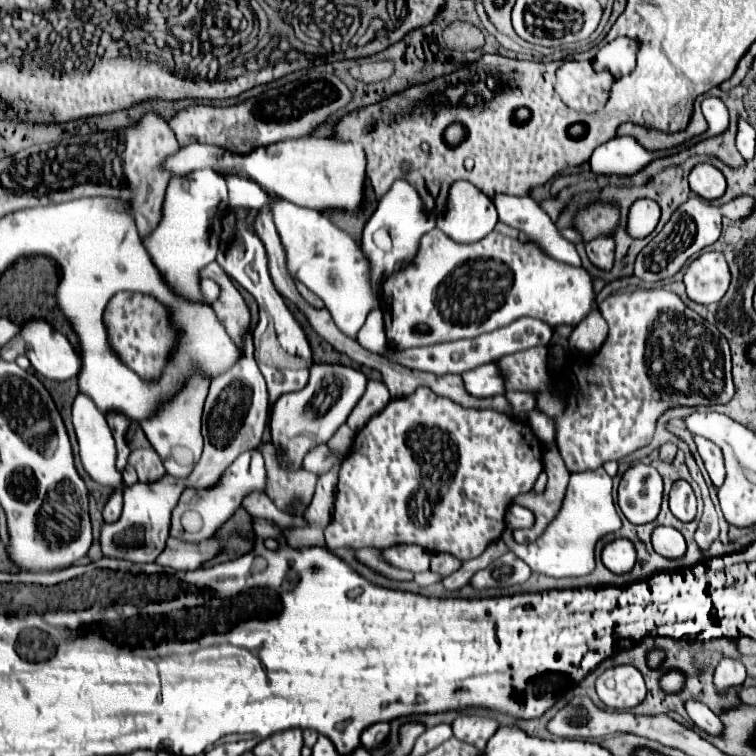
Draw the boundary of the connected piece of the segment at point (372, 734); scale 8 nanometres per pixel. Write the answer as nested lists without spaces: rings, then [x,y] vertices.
[[[378,722],[378,726],[370,726],[370,730],[362,732],[362,744],[366,748],[378,748],[386,742],[388,734],[390,734],[390,724],[388,722],[386,724]]]

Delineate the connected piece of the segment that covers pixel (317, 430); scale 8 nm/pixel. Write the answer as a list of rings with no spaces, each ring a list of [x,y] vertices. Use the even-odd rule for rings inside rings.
[[[316,364],[310,368],[310,382],[300,392],[282,394],[272,406],[269,428],[277,449],[277,461],[284,470],[298,470],[304,456],[318,444],[326,444],[346,422],[348,414],[366,390],[366,376],[360,370],[340,364]]]

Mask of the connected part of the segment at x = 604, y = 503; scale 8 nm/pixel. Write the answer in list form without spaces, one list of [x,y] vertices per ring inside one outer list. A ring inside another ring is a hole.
[[[604,468],[586,470],[570,474],[570,484],[562,502],[562,508],[554,516],[554,520],[546,526],[546,530],[528,544],[518,544],[512,538],[512,532],[506,530],[502,540],[518,558],[522,558],[534,572],[562,578],[562,576],[584,576],[590,574],[596,566],[594,548],[596,542],[612,532],[622,528],[622,520],[616,512],[612,498],[612,478],[604,472]]]

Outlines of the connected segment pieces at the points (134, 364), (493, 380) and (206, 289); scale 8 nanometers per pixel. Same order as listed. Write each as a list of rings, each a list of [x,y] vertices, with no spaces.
[[[118,292],[110,298],[104,310],[104,326],[108,332],[108,344],[116,356],[130,366],[142,380],[158,380],[170,362],[170,356],[180,344],[180,332],[174,326],[172,312],[168,306],[158,302],[150,294],[140,292]]]
[[[496,362],[478,366],[474,370],[468,370],[462,374],[464,386],[472,396],[496,396],[496,394],[506,394],[506,378]]]
[[[204,278],[200,282],[200,292],[202,292],[202,298],[206,304],[214,304],[218,298],[220,298],[220,286],[212,280],[212,278]]]

